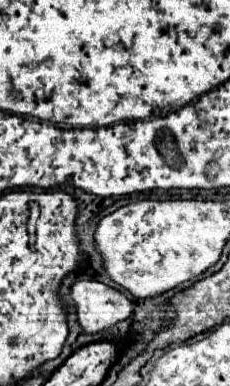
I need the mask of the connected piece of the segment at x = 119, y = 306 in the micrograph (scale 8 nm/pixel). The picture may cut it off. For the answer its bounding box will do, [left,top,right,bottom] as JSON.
[72,281,132,333]

